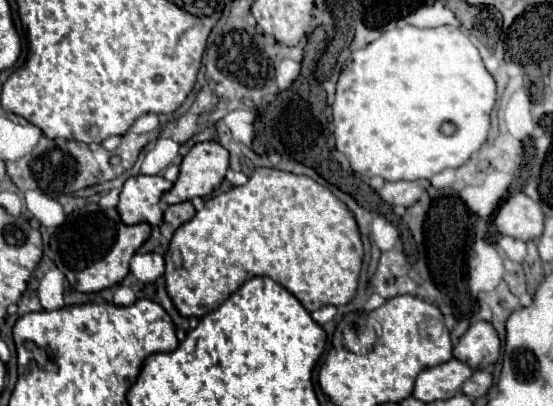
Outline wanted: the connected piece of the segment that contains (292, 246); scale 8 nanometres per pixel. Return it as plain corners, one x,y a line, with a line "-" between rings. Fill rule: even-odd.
258,167
246,185
208,199
190,221
180,225
164,255
164,277
166,291
184,317
204,317
256,275
272,277
312,313
324,305
346,305
354,297
362,257
364,249
354,215
336,195
310,177

